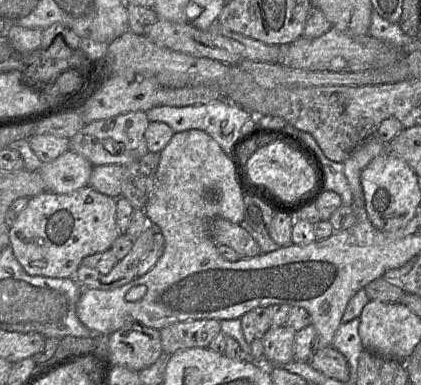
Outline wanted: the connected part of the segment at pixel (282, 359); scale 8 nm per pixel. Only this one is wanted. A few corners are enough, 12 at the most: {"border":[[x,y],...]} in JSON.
{"border":[[270,327],[262,337],[266,358],[275,366],[295,359],[296,332]]}

